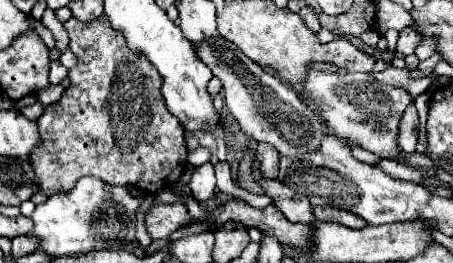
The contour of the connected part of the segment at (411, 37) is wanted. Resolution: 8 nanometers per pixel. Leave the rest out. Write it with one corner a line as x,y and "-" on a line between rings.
406,27
400,31
398,47
396,47
400,55
412,55
418,45
420,45
420,33
416,33
412,27

